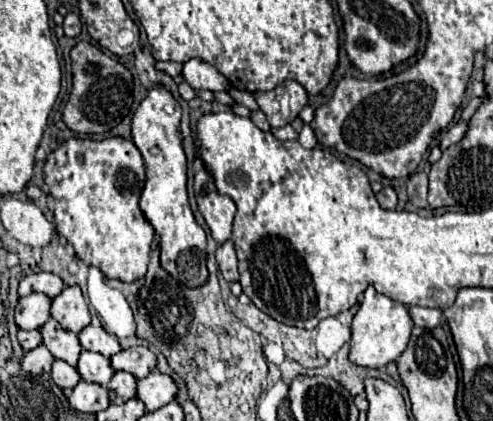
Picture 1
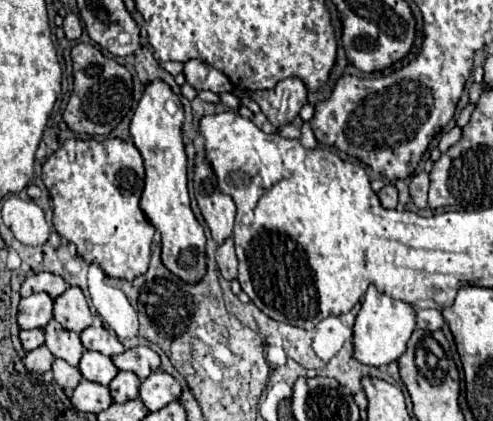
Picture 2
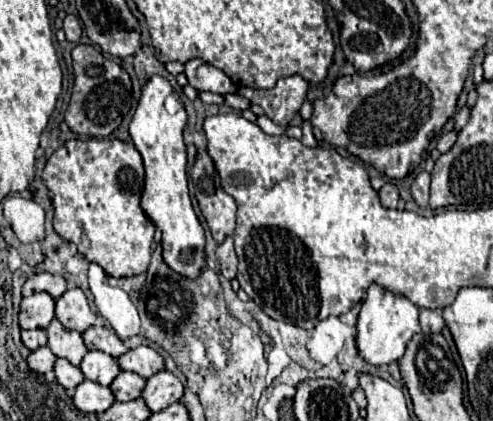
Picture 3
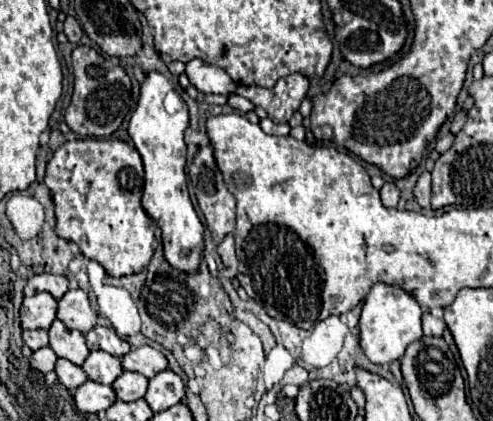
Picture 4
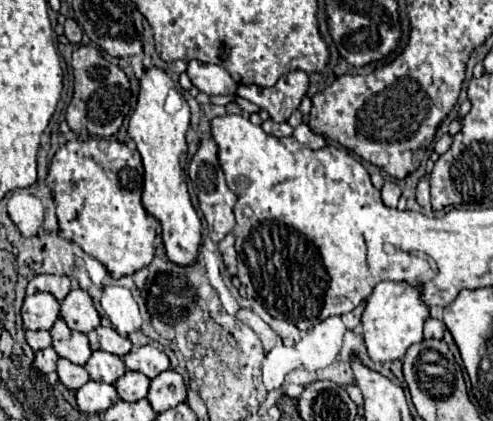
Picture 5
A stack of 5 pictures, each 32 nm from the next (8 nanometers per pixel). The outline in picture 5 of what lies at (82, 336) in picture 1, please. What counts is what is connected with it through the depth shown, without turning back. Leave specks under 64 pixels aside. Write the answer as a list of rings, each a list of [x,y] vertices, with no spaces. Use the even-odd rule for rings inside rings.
[[[106,318],[102,320],[102,324],[98,328],[94,328],[92,332],[88,332],[88,342],[92,350],[104,350],[116,356],[126,356],[132,348],[132,342],[124,336],[120,336],[108,322]]]

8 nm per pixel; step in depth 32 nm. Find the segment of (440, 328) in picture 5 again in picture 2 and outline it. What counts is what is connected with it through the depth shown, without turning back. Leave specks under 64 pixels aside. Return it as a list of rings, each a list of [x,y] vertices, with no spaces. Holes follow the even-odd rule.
[[[414,308],[414,310],[416,310],[418,328],[424,328],[426,332],[434,332],[436,328],[442,328],[444,318],[440,310],[422,310],[422,308]]]

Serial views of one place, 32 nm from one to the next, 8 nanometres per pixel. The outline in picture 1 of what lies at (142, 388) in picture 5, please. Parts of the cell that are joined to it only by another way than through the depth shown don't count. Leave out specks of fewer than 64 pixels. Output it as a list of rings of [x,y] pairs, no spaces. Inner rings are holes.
[[[116,372],[110,382],[106,384],[106,390],[108,390],[108,396],[110,396],[110,402],[112,404],[124,404],[128,402],[130,398],[136,396],[136,378],[128,372]]]

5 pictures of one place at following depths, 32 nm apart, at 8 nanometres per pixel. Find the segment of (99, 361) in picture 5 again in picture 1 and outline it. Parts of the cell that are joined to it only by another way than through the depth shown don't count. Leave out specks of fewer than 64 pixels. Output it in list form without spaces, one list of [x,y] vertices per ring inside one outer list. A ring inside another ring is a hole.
[[[82,350],[82,352],[80,352],[76,370],[78,370],[78,374],[80,374],[82,380],[86,380],[86,382],[96,382],[96,384],[100,384],[100,386],[108,384],[108,380],[110,380],[112,374],[114,374],[112,366],[108,364],[108,358],[100,356],[98,352],[88,352],[88,350]]]

